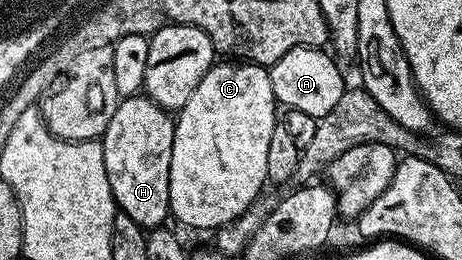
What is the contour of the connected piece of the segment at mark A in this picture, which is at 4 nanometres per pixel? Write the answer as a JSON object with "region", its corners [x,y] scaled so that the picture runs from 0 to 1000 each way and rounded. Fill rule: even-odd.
{"region":[[[693,177],[639,185],[610,208],[602,238],[584,250],[584,315],[597,365],[600,404],[617,419],[656,423],[660,438],[686,454],[714,438],[714,419],[749,350],[749,319],[745,323],[745,292],[736,281],[734,254],[725,246],[729,235],[701,196],[703,188]]]}

